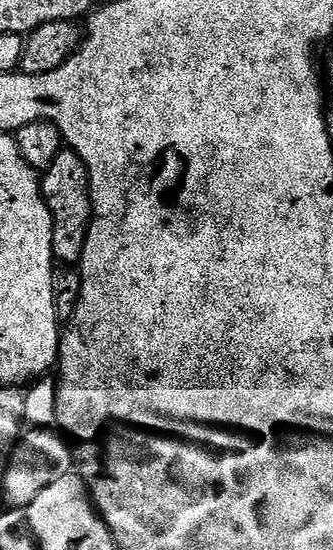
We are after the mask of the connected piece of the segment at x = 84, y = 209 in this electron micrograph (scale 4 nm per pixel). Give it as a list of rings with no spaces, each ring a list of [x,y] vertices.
[[[63,148],[40,175],[41,191],[53,217],[53,256],[58,263],[73,268],[83,256],[89,223],[93,221],[93,201],[89,191],[89,173],[75,151]]]

